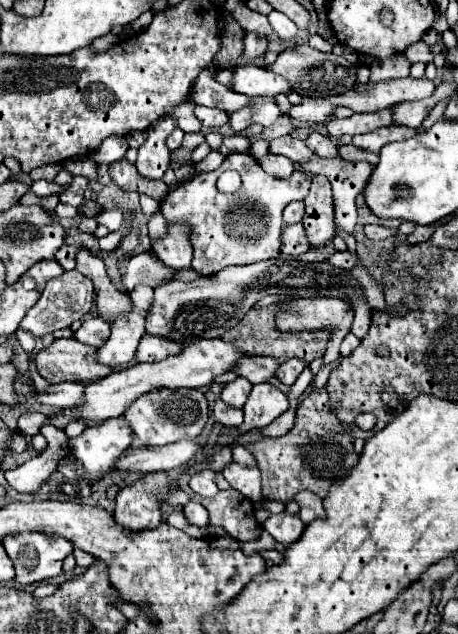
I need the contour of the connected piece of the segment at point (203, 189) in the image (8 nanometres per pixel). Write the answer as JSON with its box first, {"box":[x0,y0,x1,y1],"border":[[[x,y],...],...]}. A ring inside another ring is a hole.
{"box":[161,153,311,275],"border":[[[231,153],[219,169],[195,173],[191,179],[169,191],[161,201],[161,213],[167,223],[183,223],[189,227],[193,269],[201,275],[215,275],[229,265],[249,265],[277,257],[283,229],[281,213],[291,201],[307,197],[309,183],[311,181],[299,171],[295,171],[289,179],[277,179],[265,173],[253,155]],[[225,169],[235,169],[243,179],[241,191],[235,195],[221,195],[215,189],[215,181]]]}

